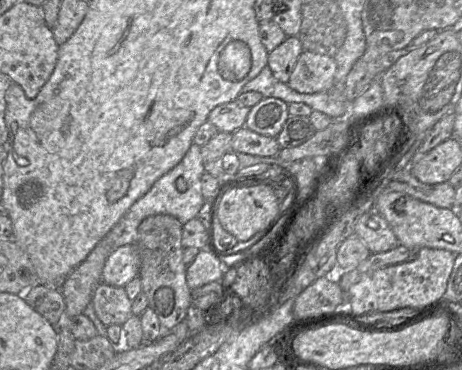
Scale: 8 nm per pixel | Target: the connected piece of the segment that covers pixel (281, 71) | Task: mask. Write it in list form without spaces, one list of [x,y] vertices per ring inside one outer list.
[[[287,36],[283,43],[269,52],[268,66],[278,81],[288,83],[303,51],[304,49],[298,36]]]

